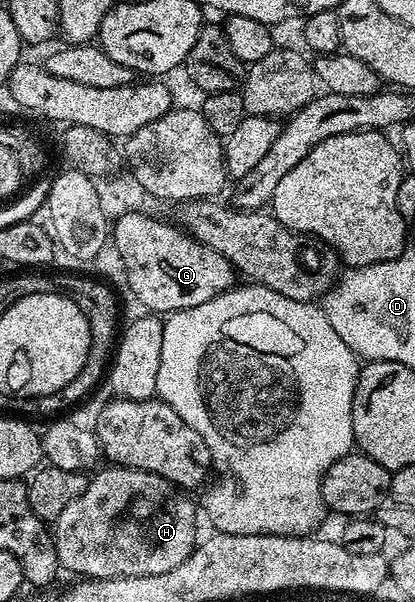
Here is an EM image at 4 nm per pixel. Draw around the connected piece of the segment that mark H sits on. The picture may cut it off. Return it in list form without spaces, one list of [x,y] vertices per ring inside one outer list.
[[[115,465],[105,466],[105,471],[97,470],[91,476],[86,485],[86,489],[82,493],[82,497],[74,497],[74,501],[70,501],[70,505],[66,505],[66,509],[62,509],[62,513],[56,518],[54,524],[54,538],[56,540],[56,556],[60,562],[61,568],[66,572],[73,571],[76,577],[87,577],[89,579],[113,579],[114,577],[150,577],[154,573],[170,573],[170,569],[182,565],[182,561],[186,561],[186,557],[190,557],[193,547],[198,542],[196,536],[196,511],[198,515],[198,507],[187,499],[185,492],[181,488],[174,486],[170,481],[166,481],[166,477],[155,475],[149,471],[142,469],[134,469],[133,467],[117,467]]]

